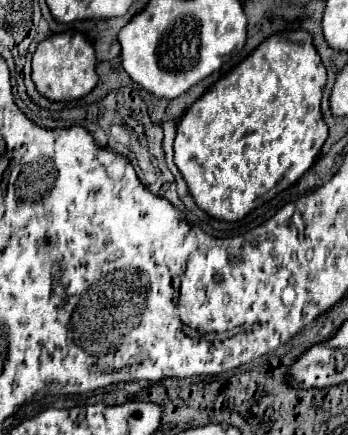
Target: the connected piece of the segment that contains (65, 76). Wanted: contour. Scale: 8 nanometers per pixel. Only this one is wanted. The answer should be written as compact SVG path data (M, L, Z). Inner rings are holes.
M66 30L62 34L54 34L38 44L32 56L32 80L36 90L48 100L64 102L78 100L92 92L98 82L96 76L96 56L92 44L76 30Z

